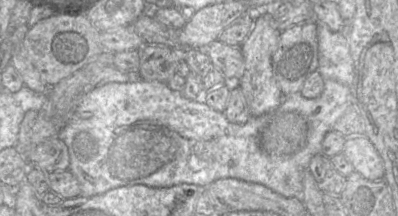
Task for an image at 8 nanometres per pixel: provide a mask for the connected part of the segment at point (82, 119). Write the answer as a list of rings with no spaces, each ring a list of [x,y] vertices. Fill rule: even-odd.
[[[317,23],[317,40],[317,72],[324,78],[323,92],[312,99],[300,93],[284,95],[275,110],[252,116],[245,124],[230,122],[222,112],[186,98],[160,81],[111,82],[87,92],[80,98],[57,136],[67,145],[70,156],[68,170],[79,181],[80,194],[91,197],[117,187],[137,184],[150,187],[180,184],[207,187],[218,179],[235,178],[263,185],[287,198],[300,199],[304,189],[304,170],[310,160],[320,154],[325,135],[332,130],[346,108],[355,103],[355,68],[345,33],[331,31],[325,24]]]

